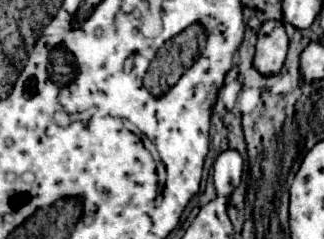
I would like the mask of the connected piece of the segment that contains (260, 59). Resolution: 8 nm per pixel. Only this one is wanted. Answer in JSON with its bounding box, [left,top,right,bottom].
[255,20,289,74]

